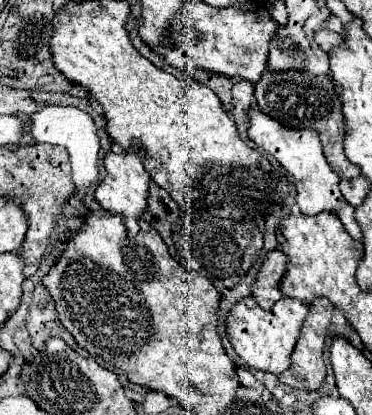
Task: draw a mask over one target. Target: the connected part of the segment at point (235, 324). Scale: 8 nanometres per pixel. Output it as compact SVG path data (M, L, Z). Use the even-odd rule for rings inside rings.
M253 297L239 301L227 315L227 335L235 353L253 369L283 373L291 365L291 353L301 335L301 327L309 315L309 307L303 301L283 297L269 311L261 309Z

